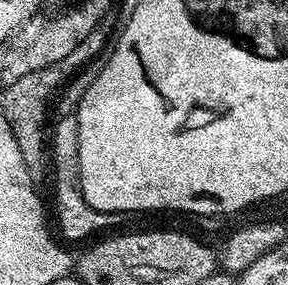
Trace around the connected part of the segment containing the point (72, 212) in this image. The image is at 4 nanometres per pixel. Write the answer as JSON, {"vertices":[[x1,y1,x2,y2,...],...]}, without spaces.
{"vertices":[[101,55,88,58,85,63,85,68,80,70,70,80,69,84,61,90,59,94,59,105,61,101,61,109,65,114,58,119,53,133,51,129,51,181,53,177,53,201,57,204,57,225,61,228,62,233,60,233,60,236,66,242,81,241,84,237,89,236,89,238,92,238,102,231,112,230,109,229,112,225,117,225,120,221,123,221,122,214,95,211,95,207,91,207,87,203,87,199,83,199,81,172,79,171,79,123,77,122,77,115,74,109,83,99,87,87,91,87,91,83,97,77,97,73,103,71,105,62,106,58]]}

